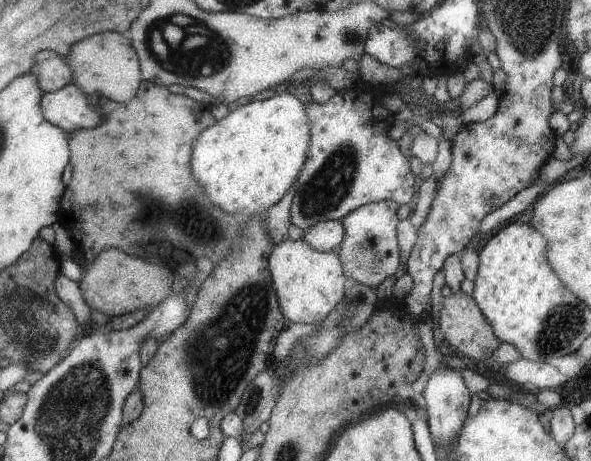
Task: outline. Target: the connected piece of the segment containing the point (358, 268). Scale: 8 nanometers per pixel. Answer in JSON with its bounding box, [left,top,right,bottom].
[336,200,399,288]

